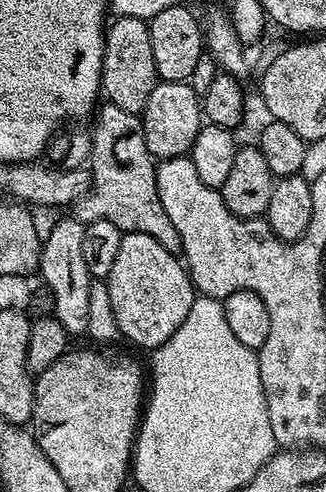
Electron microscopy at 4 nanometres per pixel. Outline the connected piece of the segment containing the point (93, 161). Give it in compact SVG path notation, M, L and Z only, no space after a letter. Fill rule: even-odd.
M110 102L99 108L99 115L96 133L90 137L90 190L76 200L75 218L85 225L96 219L109 219L118 225L120 231L154 237L162 249L179 256L178 229L174 229L174 221L166 217L166 209L162 209L156 180L158 163L150 149L146 149L141 116L126 113L126 109L118 109L118 105Z

